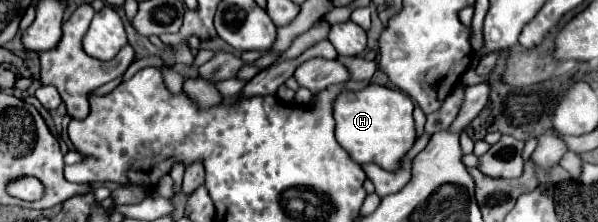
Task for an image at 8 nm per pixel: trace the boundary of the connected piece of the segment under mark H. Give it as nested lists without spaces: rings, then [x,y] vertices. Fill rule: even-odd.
[[[371,83],[361,91],[345,89],[333,101],[335,137],[355,163],[377,163],[387,171],[395,171],[415,141],[415,123],[411,113],[413,101],[399,89],[389,89],[377,83]]]

